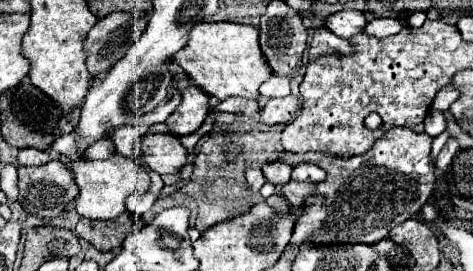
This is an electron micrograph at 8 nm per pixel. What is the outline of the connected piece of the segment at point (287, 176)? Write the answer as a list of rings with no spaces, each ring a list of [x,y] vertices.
[[[277,160],[275,162],[269,162],[263,166],[263,174],[267,178],[267,182],[275,184],[275,186],[283,186],[291,180],[291,166],[285,166],[285,164],[279,164]]]

